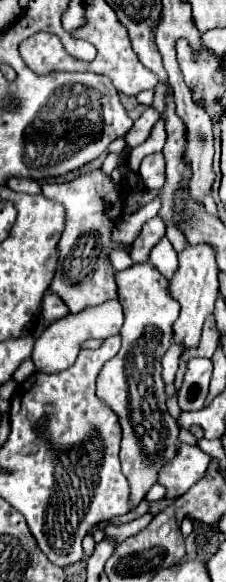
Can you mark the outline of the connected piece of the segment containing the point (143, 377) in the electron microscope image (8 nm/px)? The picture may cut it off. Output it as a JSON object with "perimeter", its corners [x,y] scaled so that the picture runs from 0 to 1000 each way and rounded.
{"perimeter":[[[593,452],[549,466],[513,466],[522,517],[549,531],[549,558],[531,565],[540,596],[434,641],[425,679],[504,699],[540,730],[531,792],[540,813],[575,830],[584,875],[619,868],[664,837],[699,826],[708,806],[788,778],[788,730],[735,703],[735,675],[717,655],[717,613],[761,593],[761,558],[796,538],[796,524],[743,503],[743,483],[664,455]]]}

